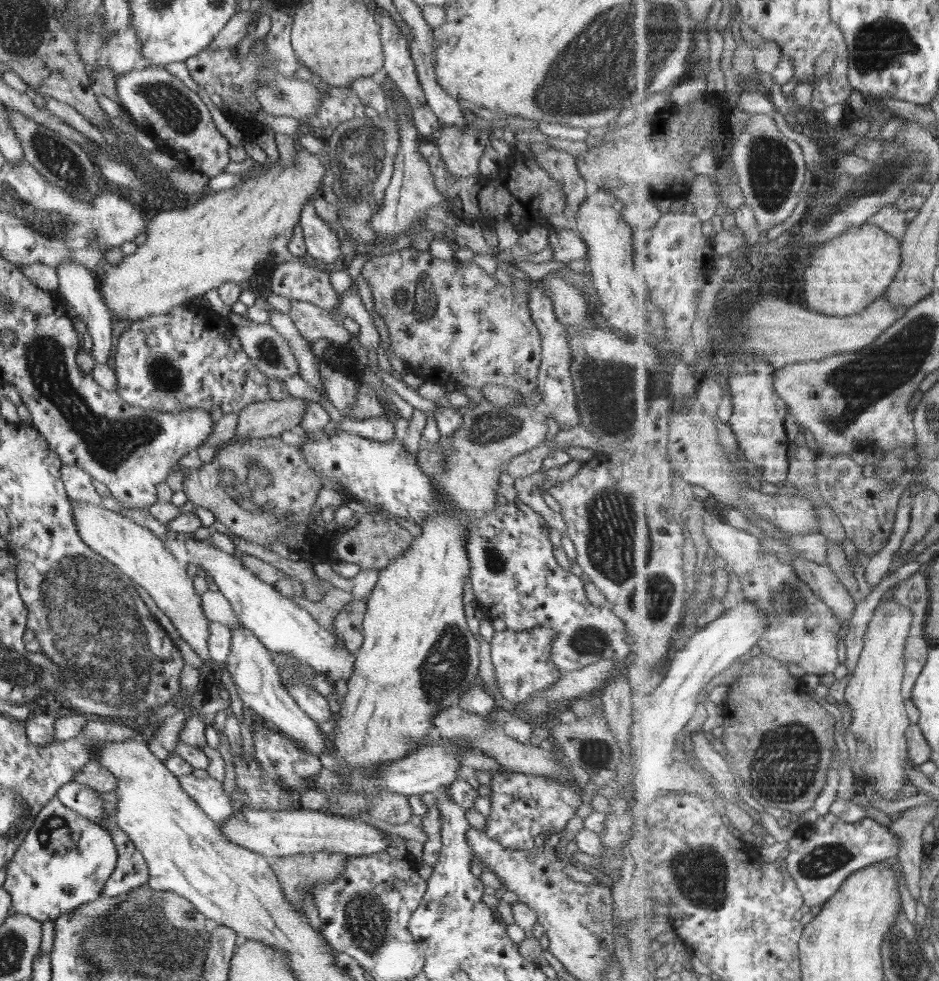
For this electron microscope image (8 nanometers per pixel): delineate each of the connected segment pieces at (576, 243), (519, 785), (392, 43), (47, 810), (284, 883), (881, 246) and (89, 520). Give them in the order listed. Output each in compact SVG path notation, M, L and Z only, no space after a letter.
M550 228L547 238L550 239L547 245L553 248L553 260L560 264L569 260L581 260L586 256L586 245L570 230Z
M501 770L491 773L490 813L485 818L485 834L503 848L529 851L543 844L563 828L581 804L578 786L569 781Z
M377 6L374 11L378 16L378 33L382 46L381 72L385 73L401 92L410 110L417 110L419 106L427 105L427 102L418 82L414 62L408 52L408 42L387 12Z
M53 795L34 816L31 828L6 864L6 877L2 887L9 894L10 905L15 913L24 914L40 923L45 920L53 921L64 912L95 900L101 894L103 883L111 874L116 858L115 846L108 831L99 824L75 815L70 808L60 803L56 795Z
M307 852L270 860L286 901L303 912L303 902L312 902L310 888L318 882L331 882L342 874L345 854Z
M863 224L849 228L841 238L831 240L815 252L813 264L807 268L807 300L817 312L833 316L862 313L870 304L886 296L902 267L901 240L881 226Z
M79 501L72 508L72 517L81 542L107 559L131 582L139 585L170 620L179 637L203 662L208 662L209 620L203 614L200 598L193 588L193 580L186 574L186 567L175 561L162 541L147 528L137 525L120 513L105 509L101 504Z

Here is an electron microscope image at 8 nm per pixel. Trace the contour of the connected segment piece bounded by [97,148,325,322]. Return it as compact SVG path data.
M304 148L296 153L292 164L278 160L271 164L260 178L238 182L233 188L207 194L204 198L191 200L186 206L177 206L166 211L148 215L147 238L136 246L133 254L123 255L119 263L106 265L97 285L103 304L112 319L129 322L145 319L152 315L167 313L170 309L187 302L191 297L203 295L211 288L218 288L229 280L245 286L257 266L273 266L295 260L287 250L287 242L299 224L302 204L322 185L325 169L317 155Z

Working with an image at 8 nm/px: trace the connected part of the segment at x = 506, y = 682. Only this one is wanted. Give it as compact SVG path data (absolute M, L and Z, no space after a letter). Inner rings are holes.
M500 625L496 627L490 642L490 659L496 688L507 702L523 702L531 693L540 693L548 689L559 678L562 672L550 659L553 638L555 638L555 631L547 627L535 627L529 631L508 630Z

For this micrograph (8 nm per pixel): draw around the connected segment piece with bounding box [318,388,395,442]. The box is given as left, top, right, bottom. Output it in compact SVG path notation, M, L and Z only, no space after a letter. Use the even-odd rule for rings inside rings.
M320 389L321 400L318 402L329 417L329 424L343 432L367 437L376 441L390 441L394 436L393 420L389 417L374 416L373 418L350 419L342 416L328 400L324 389Z

